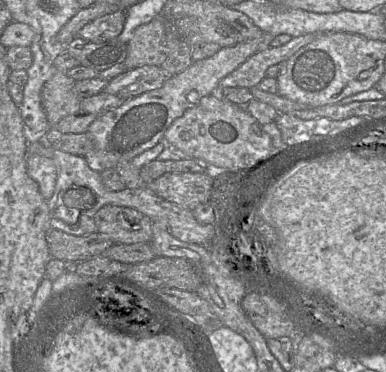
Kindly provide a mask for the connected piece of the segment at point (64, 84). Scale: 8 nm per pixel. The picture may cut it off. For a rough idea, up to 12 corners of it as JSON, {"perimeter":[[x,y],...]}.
{"perimeter":[[66,72],[43,85],[41,104],[51,128],[80,113],[82,99]]}

